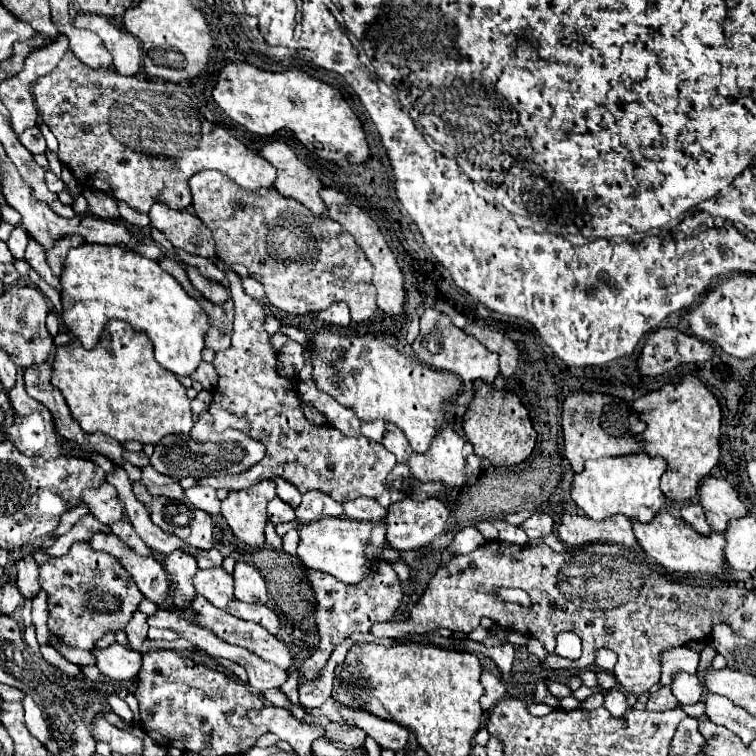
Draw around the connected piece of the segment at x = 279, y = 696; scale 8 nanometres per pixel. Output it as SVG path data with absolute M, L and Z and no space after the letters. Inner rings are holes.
M265 689L265 691L261 691L263 693L263 697L271 703L271 705L279 705L279 707L291 707L293 703L287 699L287 695L283 695L283 691L281 689Z

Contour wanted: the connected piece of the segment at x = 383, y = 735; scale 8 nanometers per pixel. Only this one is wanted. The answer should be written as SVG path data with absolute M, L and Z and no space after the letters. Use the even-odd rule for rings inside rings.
M343 709L341 715L345 719L349 719L351 725L363 729L367 735L371 735L377 745L381 745L383 749L391 749L391 751L405 751L405 747L409 745L409 731L403 729L397 723L391 723L387 719L379 719L377 715L373 717L367 711L349 711Z

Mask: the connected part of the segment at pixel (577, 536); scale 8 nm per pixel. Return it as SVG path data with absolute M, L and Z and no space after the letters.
M563 515L557 531L559 539L567 547L585 547L597 541L639 547L633 533L633 521L625 515L615 515L607 521L593 521L581 515Z

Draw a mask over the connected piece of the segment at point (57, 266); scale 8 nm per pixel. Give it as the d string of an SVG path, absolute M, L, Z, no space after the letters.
M71 235L71 237L63 237L61 241L57 241L55 243L55 247L51 249L51 251L47 251L47 263L49 263L49 267L51 267L51 271L53 271L53 275L61 275L61 271L63 271L63 259L67 257L67 251L71 249L71 247L79 247L79 245L83 245L85 241L81 239L81 237L77 237L77 235Z

